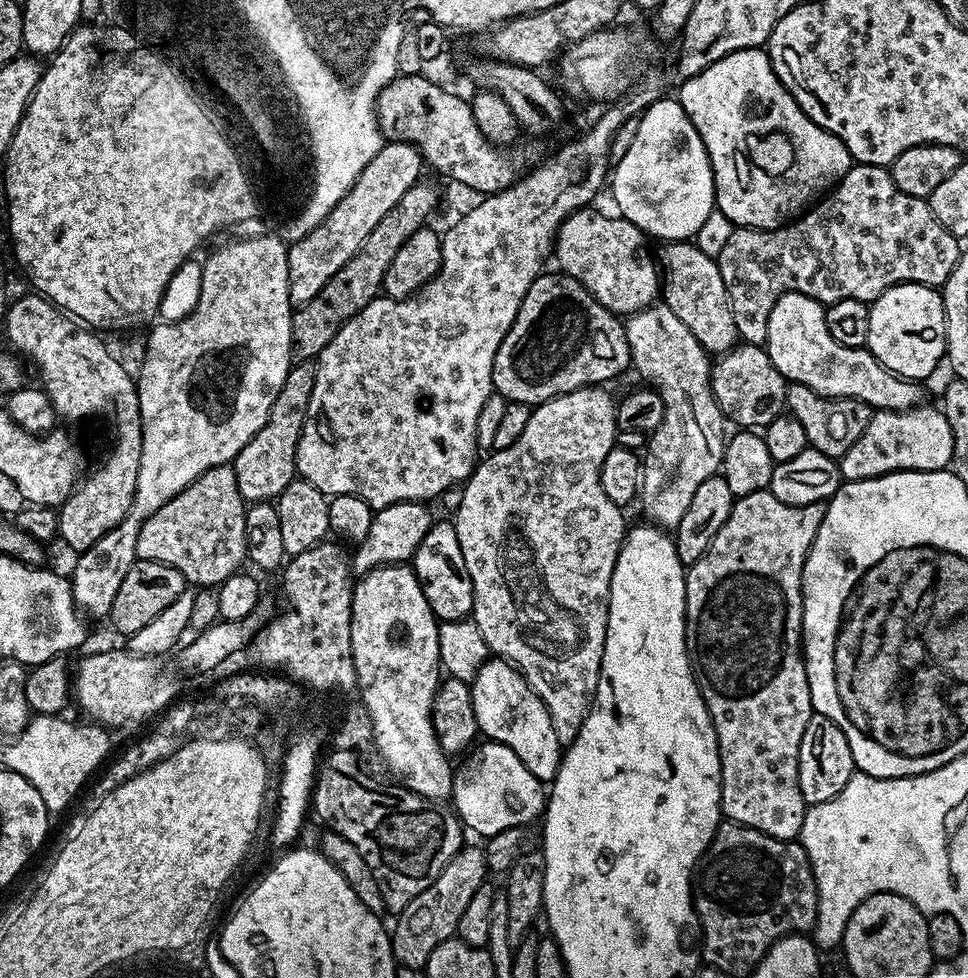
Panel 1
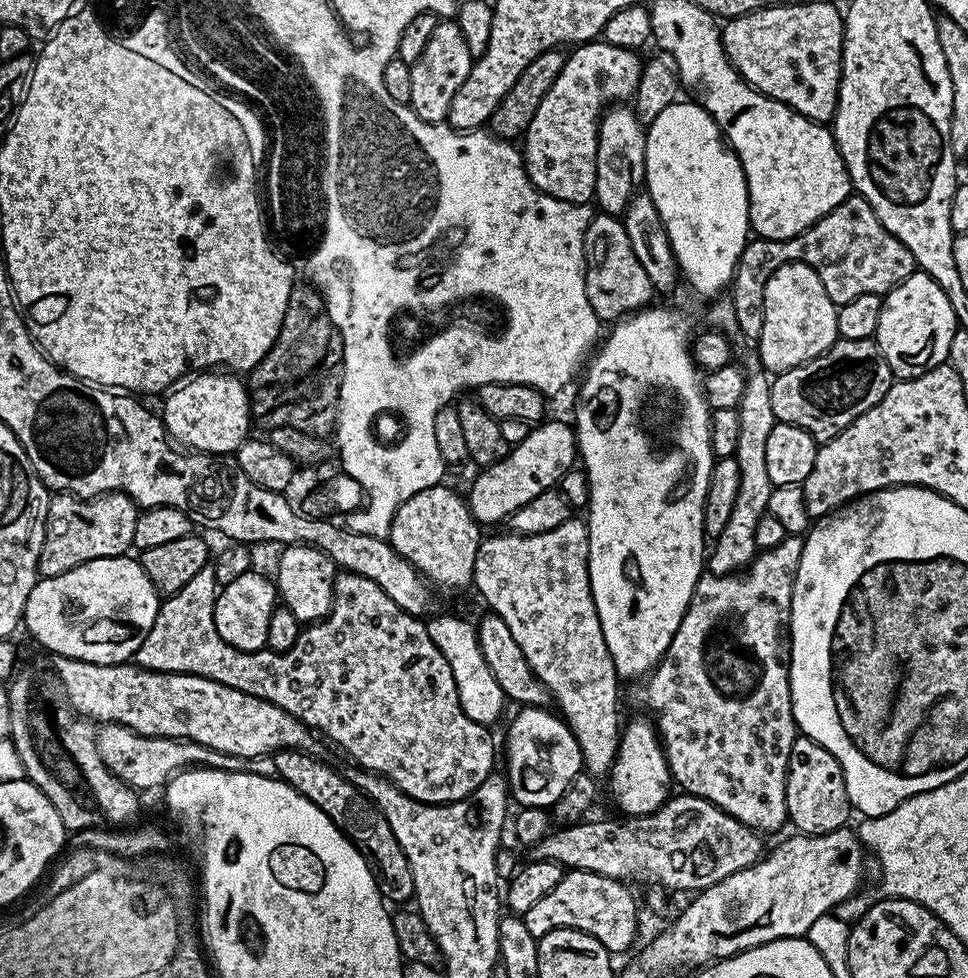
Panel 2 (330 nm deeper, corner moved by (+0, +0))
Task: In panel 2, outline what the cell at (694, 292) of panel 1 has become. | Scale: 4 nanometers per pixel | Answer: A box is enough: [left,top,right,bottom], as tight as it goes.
[594,106,647,217]

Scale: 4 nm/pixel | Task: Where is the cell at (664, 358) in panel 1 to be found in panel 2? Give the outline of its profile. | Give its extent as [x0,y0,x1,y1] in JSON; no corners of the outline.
[584,215,654,322]

